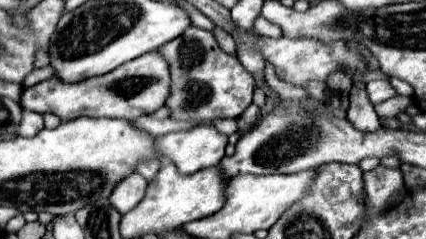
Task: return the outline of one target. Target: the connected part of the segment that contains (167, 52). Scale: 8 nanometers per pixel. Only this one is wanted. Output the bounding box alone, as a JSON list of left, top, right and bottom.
[160,26,252,124]

